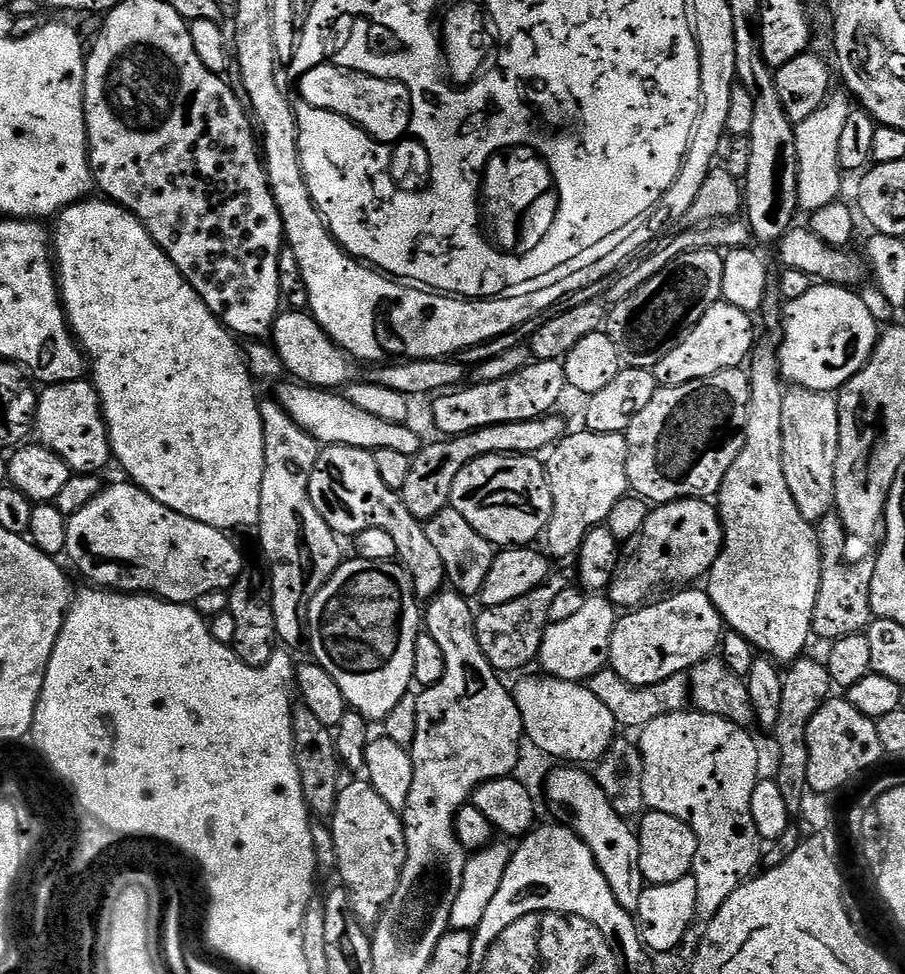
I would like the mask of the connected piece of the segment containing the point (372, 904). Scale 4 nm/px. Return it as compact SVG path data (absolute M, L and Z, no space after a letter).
M352 778L339 789L330 817L336 851L336 872L345 889L357 920L365 926L375 925L390 902L406 860L406 836L401 813L390 808L364 778Z

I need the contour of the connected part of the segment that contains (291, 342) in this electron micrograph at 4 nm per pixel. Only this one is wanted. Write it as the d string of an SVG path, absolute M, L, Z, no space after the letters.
M284 310L276 317L270 333L270 344L280 356L285 369L299 383L313 388L327 388L340 390L350 384L355 384L361 379L361 365L342 350L322 330L322 326L312 315L304 310Z

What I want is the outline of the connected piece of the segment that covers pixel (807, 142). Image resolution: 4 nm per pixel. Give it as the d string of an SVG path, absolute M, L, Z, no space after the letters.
M829 95L824 107L818 109L810 118L806 118L796 129L796 157L800 173L798 174L798 204L805 213L811 214L822 206L837 203L840 192L842 169L838 160L838 142L842 139L842 130L846 127L846 118L850 111L849 97Z

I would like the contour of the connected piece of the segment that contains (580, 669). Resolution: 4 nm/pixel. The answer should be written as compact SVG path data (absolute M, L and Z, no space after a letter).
M600 594L589 595L582 610L562 622L551 622L544 629L538 657L538 664L544 667L541 669L549 676L557 676L559 680L591 680L594 674L598 674L608 664L610 638L616 629L617 619L618 612L611 599Z

